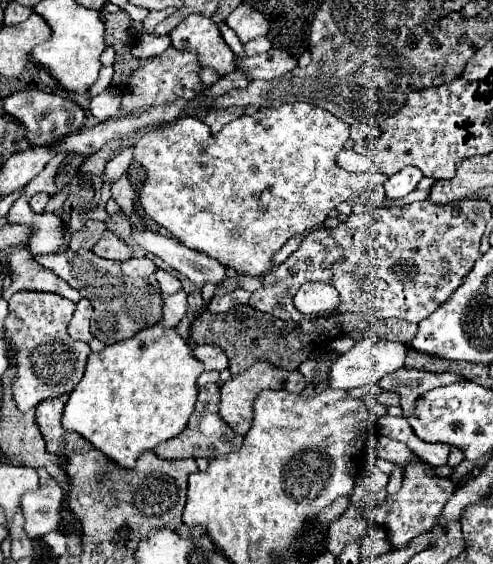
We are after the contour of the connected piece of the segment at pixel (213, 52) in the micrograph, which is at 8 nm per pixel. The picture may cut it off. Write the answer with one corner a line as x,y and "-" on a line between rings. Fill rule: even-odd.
188,16
170,32
170,38
174,48
194,50
198,58
204,58
204,66
210,66
220,74
224,74
224,64
234,62
234,54
220,36
218,24
208,16

